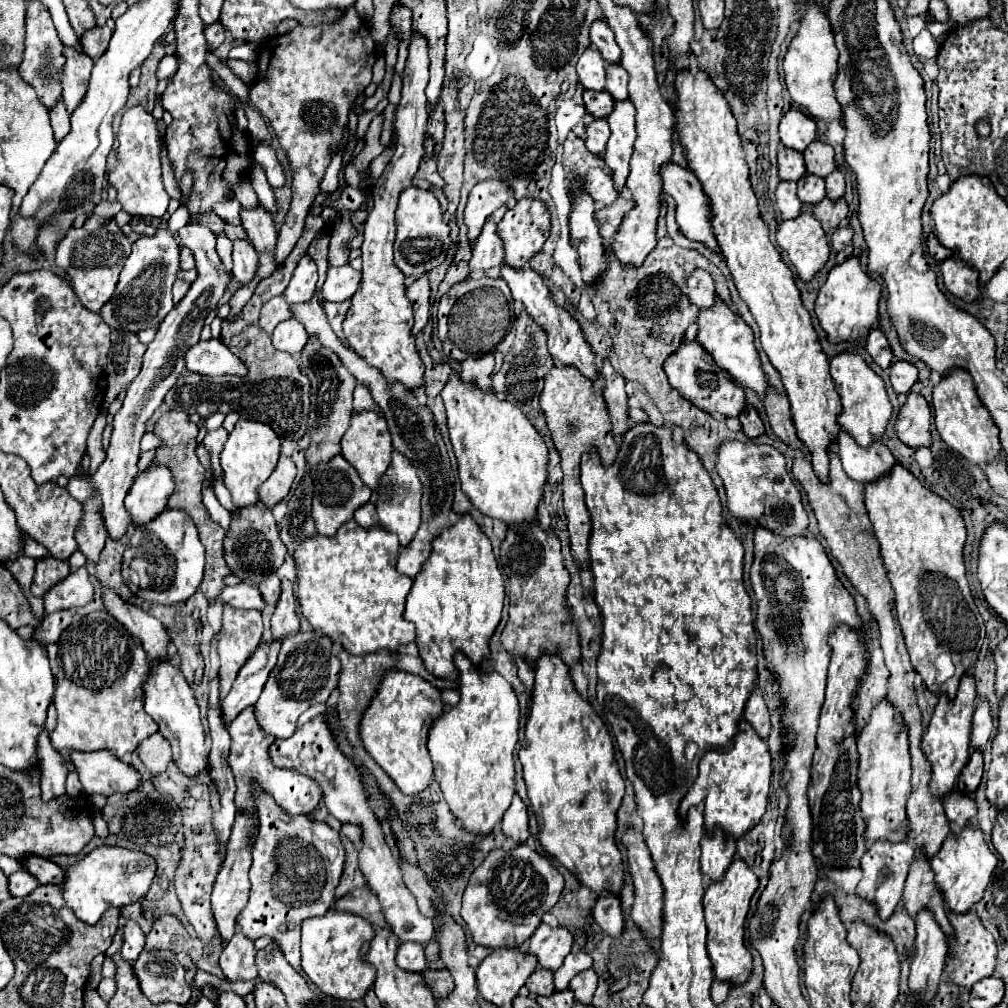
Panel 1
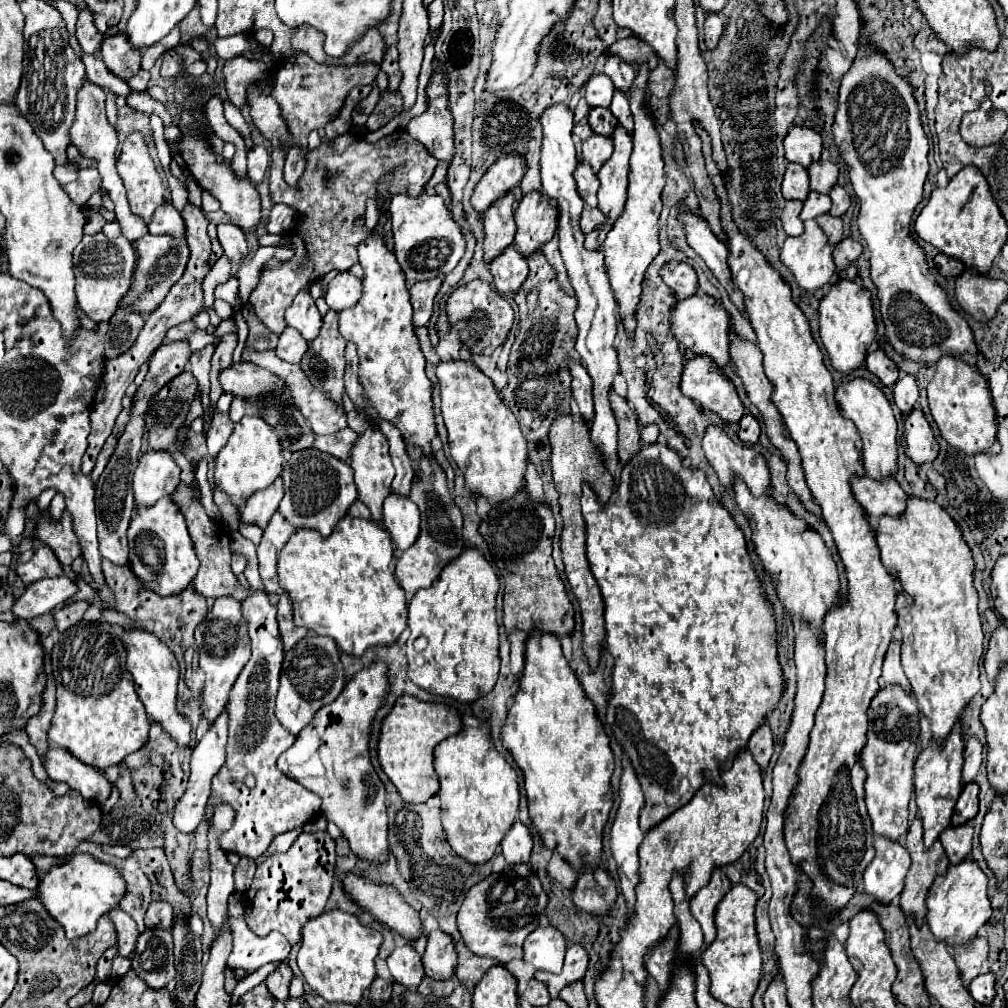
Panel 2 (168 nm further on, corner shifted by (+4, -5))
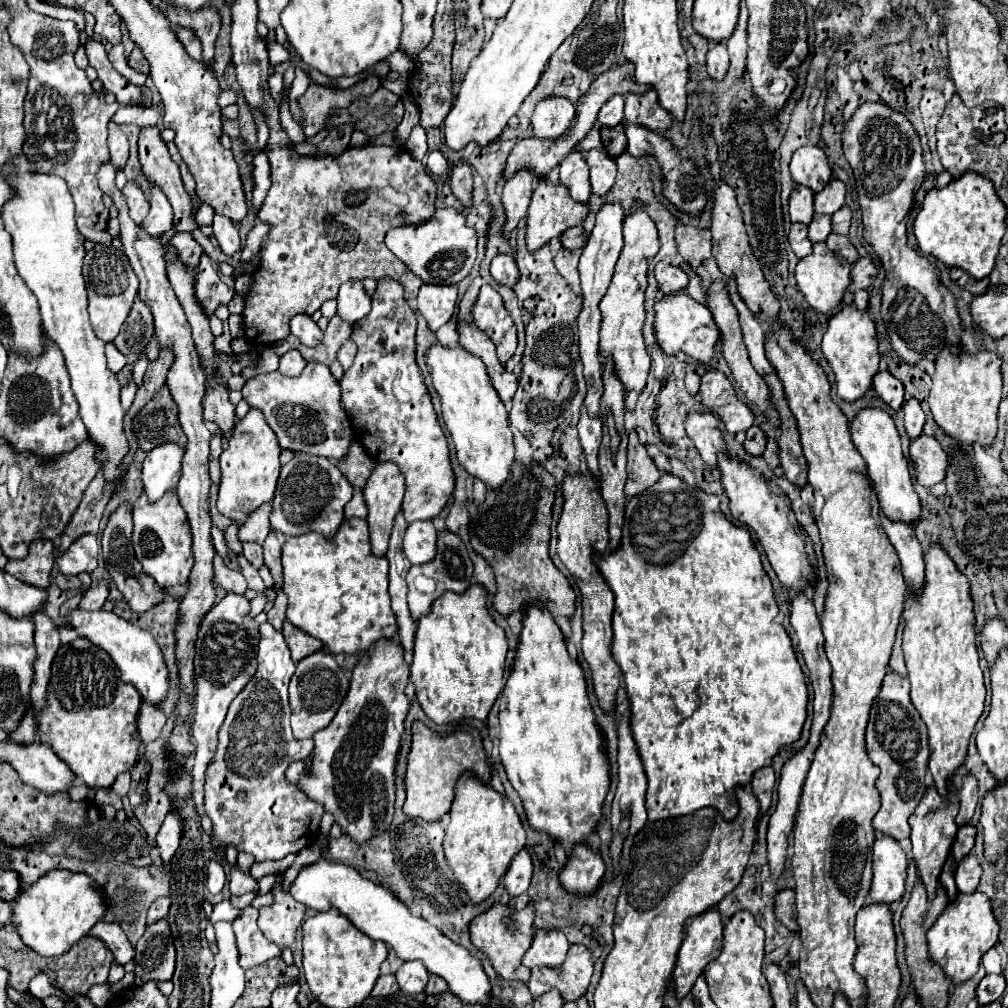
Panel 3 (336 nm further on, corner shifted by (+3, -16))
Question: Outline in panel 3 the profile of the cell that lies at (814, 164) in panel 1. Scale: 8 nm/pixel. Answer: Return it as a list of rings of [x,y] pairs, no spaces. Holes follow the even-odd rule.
[[[830,178],[822,192],[814,194],[814,210],[820,214],[834,214],[838,208],[844,206],[846,186],[842,180]]]

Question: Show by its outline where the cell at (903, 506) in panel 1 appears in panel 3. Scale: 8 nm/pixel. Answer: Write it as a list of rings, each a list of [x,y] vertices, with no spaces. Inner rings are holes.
[[[940,542],[932,544],[924,552],[926,564],[926,580],[920,594],[906,594],[904,602],[904,654],[906,654],[906,668],[910,680],[910,696],[914,708],[920,712],[922,720],[928,726],[930,736],[930,762],[928,768],[934,776],[938,792],[946,794],[946,780],[956,772],[956,768],[964,762],[968,738],[984,710],[984,680],[982,670],[978,666],[978,642],[976,642],[976,614],[970,596],[970,580],[964,576],[956,562],[948,556]]]

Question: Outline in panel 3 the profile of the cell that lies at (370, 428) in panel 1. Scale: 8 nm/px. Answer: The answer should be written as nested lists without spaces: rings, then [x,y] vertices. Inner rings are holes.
[[[378,462],[364,486],[364,502],[368,506],[368,524],[372,552],[384,554],[390,540],[392,520],[404,498],[404,476],[394,462]]]

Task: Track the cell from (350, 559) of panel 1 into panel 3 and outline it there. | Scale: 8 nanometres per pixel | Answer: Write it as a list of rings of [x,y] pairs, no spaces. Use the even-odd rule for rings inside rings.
[[[345,519],[336,536],[326,540],[324,536],[304,534],[288,538],[282,546],[282,568],[284,568],[284,594],[288,596],[286,620],[290,620],[302,632],[318,638],[324,648],[332,654],[360,654],[370,650],[380,638],[392,640],[398,634],[396,614],[390,608],[386,556],[372,554],[370,532],[366,519]]]

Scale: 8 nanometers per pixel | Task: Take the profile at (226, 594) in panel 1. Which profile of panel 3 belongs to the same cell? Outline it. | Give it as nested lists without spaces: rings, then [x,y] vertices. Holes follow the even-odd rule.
[[[270,622],[260,624],[258,670],[232,700],[226,720],[218,732],[218,750],[206,770],[204,810],[212,820],[214,850],[236,848],[262,860],[280,860],[290,852],[298,852],[318,838],[324,808],[308,800],[294,786],[286,784],[284,770],[290,762],[304,760],[312,742],[296,742],[290,730],[288,682],[296,670],[290,650]],[[238,792],[246,792],[244,800],[236,800]]]

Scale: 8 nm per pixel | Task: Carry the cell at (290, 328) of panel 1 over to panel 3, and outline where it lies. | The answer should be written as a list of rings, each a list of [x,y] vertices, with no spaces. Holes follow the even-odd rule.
[[[288,350],[288,352],[280,358],[278,372],[282,372],[284,376],[298,376],[304,366],[306,366],[306,360],[302,358],[302,354],[300,354],[298,350]]]

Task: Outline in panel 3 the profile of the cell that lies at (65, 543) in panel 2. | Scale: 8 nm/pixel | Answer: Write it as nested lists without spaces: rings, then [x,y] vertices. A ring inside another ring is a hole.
[[[94,534],[80,536],[70,544],[66,552],[56,556],[56,566],[62,574],[80,574],[80,572],[92,572],[96,568],[98,558],[98,540]]]

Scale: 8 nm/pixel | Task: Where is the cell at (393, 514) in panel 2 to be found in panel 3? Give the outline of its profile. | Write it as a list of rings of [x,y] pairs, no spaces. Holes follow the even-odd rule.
[[[418,520],[408,524],[404,534],[404,554],[412,564],[424,564],[434,558],[436,528],[432,520]]]

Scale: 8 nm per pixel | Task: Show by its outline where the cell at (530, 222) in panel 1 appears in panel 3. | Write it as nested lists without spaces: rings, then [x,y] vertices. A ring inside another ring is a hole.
[[[540,180],[538,186],[534,188],[534,194],[532,194],[532,200],[528,206],[528,228],[526,228],[528,250],[536,252],[538,248],[548,244],[550,240],[560,238],[568,228],[582,224],[586,214],[588,214],[588,206],[572,200],[572,196],[566,192],[564,186],[556,186],[552,182]]]

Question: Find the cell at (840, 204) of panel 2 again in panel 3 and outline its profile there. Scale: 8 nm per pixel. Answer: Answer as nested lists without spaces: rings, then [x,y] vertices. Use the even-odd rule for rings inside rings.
[[[842,206],[838,212],[832,214],[832,232],[836,234],[848,234],[848,228],[850,228],[850,208],[848,206]]]

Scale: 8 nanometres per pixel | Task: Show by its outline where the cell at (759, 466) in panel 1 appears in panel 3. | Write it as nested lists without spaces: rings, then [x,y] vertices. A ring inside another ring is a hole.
[[[690,412],[686,418],[686,432],[710,468],[718,468],[718,454],[728,456],[728,448],[718,424],[720,422],[712,412]]]

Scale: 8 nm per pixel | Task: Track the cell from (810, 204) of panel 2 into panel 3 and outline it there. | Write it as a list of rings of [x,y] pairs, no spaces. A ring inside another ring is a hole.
[[[814,214],[812,222],[808,224],[808,238],[812,242],[824,242],[830,232],[832,232],[830,216],[828,214]]]

